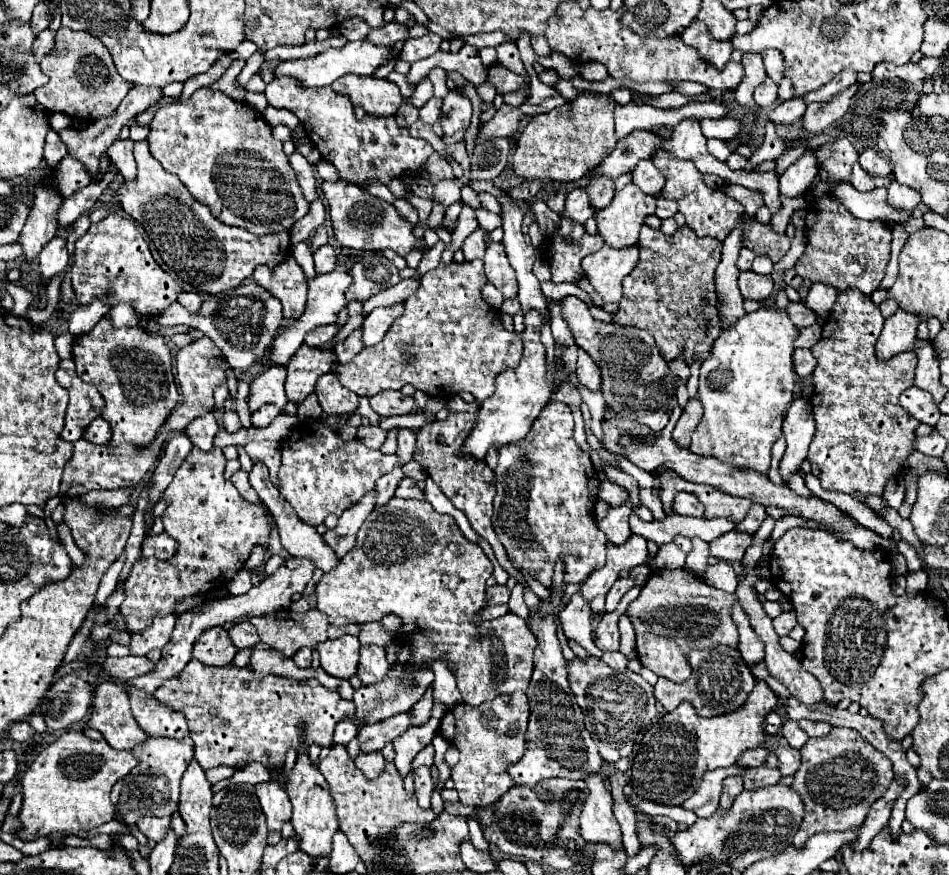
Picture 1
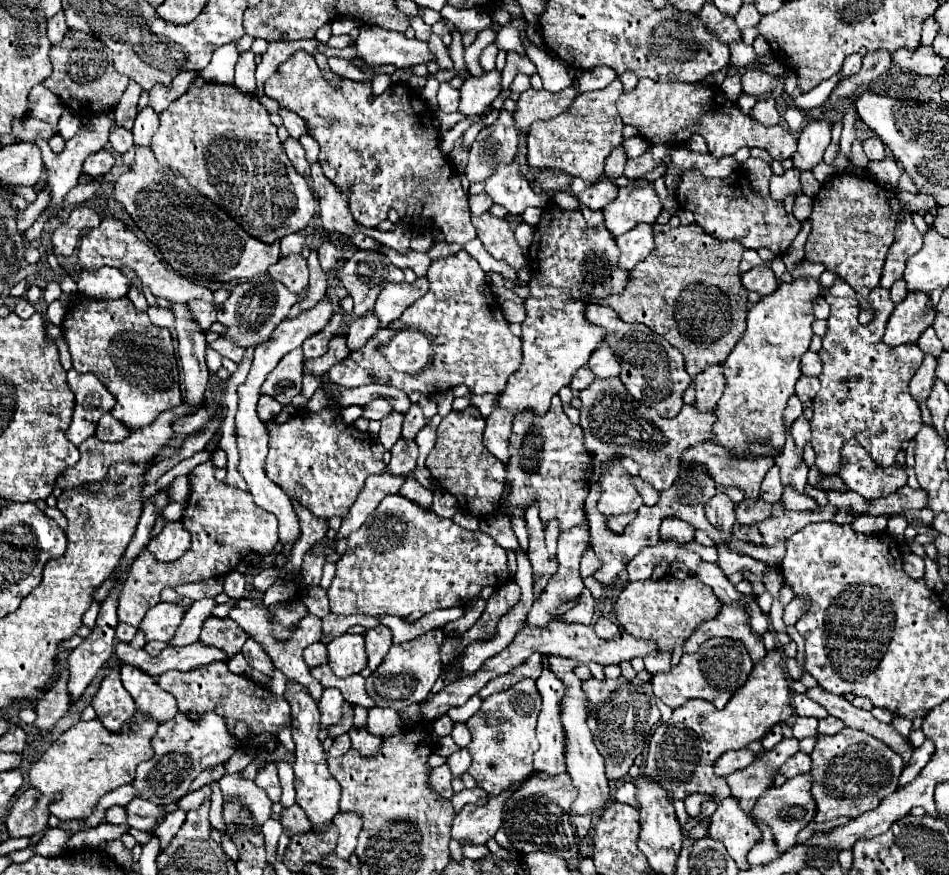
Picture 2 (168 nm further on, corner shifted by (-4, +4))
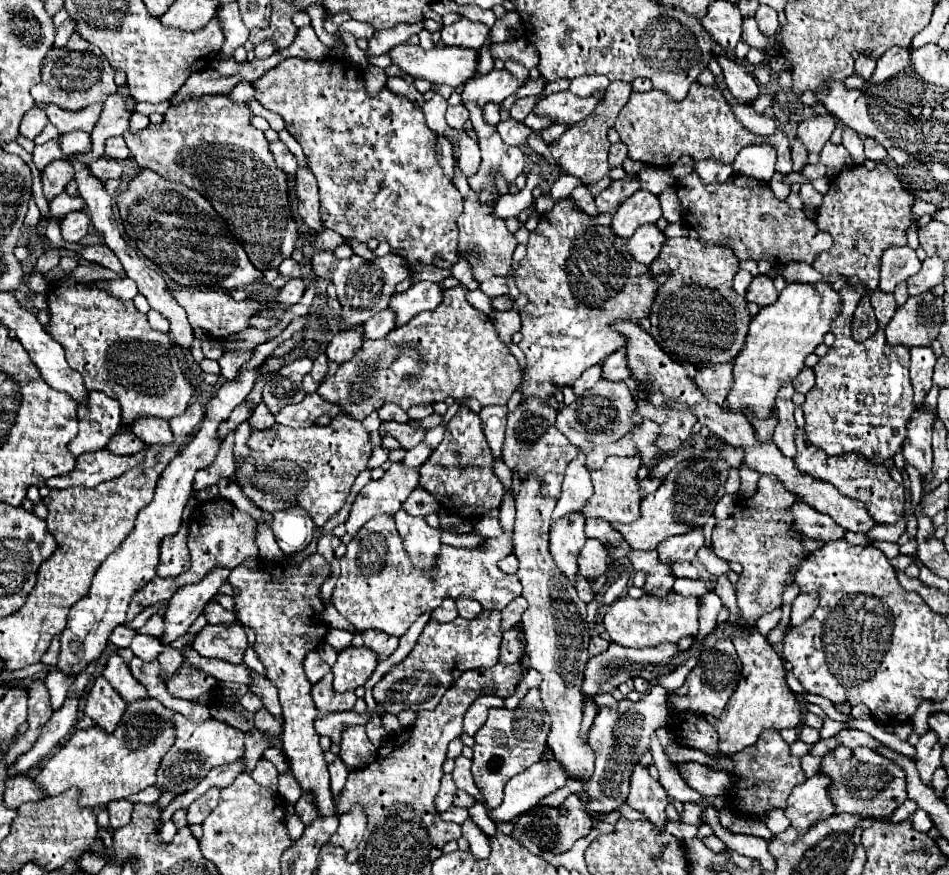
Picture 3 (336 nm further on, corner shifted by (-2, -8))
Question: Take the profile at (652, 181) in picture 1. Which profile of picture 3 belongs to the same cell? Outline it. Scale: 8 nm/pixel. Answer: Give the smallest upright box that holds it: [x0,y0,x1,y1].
[694,160,732,184]

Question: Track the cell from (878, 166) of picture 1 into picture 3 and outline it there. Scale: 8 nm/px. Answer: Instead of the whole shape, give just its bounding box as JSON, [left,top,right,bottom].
[864,138,886,162]

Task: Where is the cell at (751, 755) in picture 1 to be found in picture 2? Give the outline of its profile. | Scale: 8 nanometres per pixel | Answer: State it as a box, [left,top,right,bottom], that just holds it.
[714,748,754,776]

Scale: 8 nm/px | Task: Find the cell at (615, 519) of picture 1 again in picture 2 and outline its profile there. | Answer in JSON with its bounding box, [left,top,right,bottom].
[598,462,642,516]

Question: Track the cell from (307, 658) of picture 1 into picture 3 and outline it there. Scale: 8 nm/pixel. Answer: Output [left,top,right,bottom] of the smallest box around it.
[304,652,330,684]

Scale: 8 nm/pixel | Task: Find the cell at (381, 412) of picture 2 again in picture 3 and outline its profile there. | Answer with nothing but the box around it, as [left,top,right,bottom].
[380,422,424,450]

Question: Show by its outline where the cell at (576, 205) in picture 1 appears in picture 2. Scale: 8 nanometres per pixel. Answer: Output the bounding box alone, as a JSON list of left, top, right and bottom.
[578,180,618,210]

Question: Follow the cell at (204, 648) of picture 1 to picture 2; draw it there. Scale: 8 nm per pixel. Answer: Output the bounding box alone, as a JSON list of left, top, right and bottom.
[200,618,246,658]

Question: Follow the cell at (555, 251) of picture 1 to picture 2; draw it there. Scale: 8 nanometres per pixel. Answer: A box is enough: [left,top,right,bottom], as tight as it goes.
[498,204,630,416]

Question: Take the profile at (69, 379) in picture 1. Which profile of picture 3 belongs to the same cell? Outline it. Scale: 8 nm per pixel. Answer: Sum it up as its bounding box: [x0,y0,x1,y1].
[68,392,120,456]

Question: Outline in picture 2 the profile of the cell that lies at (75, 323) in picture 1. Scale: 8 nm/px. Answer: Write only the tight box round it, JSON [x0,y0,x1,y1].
[78,268,130,298]

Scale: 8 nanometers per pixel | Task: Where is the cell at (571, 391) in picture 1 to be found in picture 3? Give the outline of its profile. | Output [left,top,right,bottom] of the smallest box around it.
[572,364,602,396]

